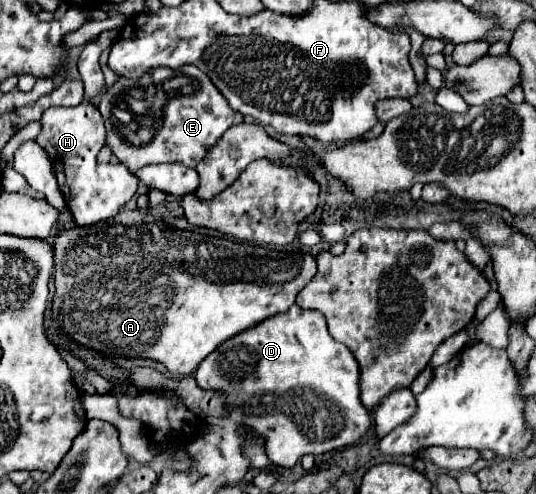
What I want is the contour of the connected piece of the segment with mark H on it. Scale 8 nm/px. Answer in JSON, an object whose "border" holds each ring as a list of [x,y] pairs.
{"border":[[[82,102],[74,107],[52,107],[43,113],[40,124],[42,132],[36,140],[52,160],[58,186],[74,222],[88,226],[116,216],[136,194],[138,178],[122,164],[96,162],[96,154],[104,146],[104,122],[98,108],[92,102]]]}

